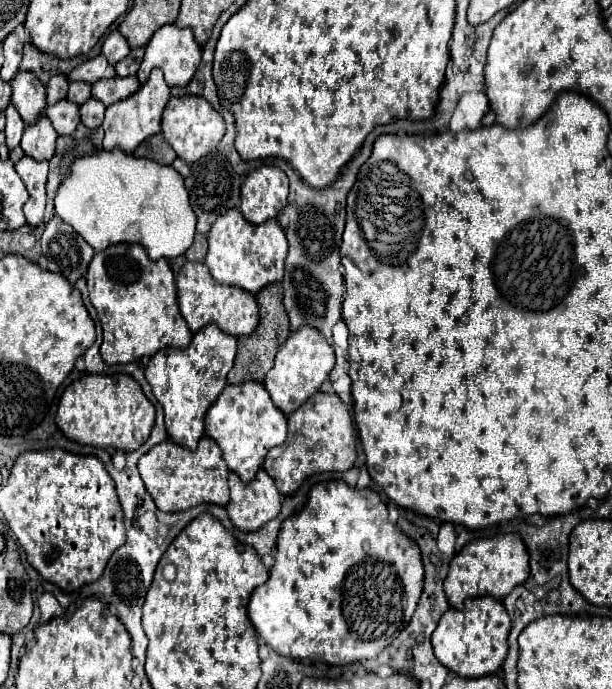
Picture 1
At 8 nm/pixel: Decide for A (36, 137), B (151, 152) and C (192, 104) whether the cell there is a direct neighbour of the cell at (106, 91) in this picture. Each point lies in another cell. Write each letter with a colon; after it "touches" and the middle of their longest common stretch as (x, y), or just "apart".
A: apart
B: apart
C: apart

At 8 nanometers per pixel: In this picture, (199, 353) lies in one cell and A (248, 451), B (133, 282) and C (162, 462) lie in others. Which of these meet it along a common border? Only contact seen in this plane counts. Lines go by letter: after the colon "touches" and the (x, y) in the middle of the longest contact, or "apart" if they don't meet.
A: touches (209, 407)
B: touches (174, 347)
C: touches (184, 446)

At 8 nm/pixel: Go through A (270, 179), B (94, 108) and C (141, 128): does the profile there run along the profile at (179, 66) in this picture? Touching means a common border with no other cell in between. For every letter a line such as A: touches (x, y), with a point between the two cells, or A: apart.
A: apart
B: apart
C: touches (162, 73)

